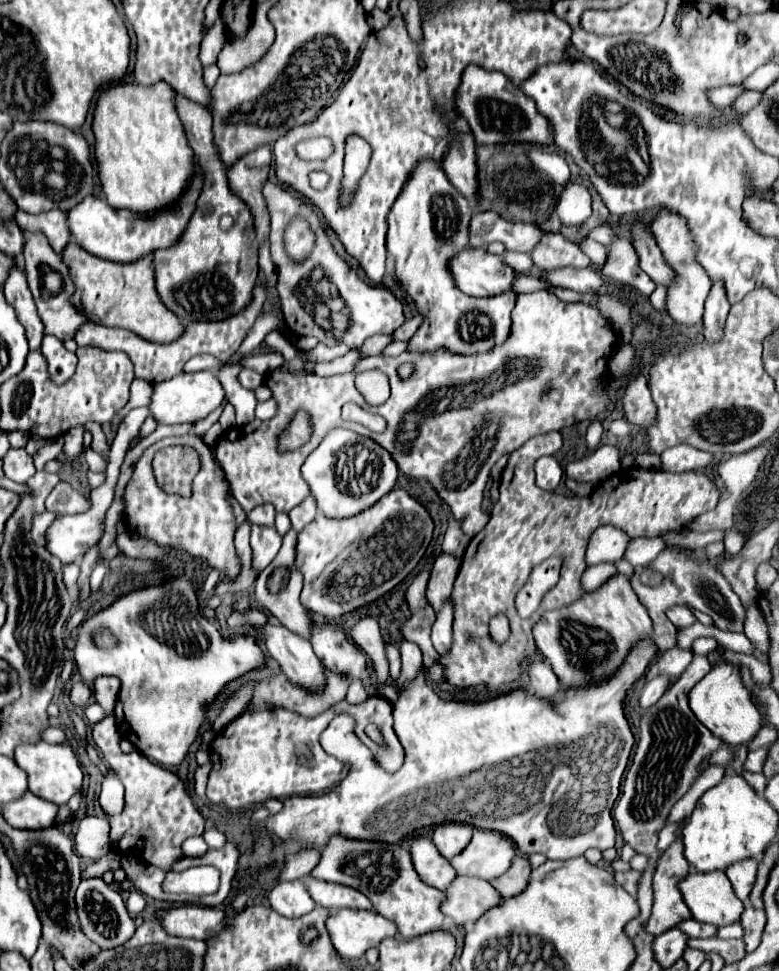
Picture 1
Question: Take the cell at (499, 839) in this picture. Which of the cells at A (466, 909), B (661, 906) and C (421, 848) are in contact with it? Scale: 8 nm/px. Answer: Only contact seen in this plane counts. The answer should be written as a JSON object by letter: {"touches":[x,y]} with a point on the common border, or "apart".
{"A":{"touches":[473,876]},"B":"apart","C":{"touches":[453,867]}}

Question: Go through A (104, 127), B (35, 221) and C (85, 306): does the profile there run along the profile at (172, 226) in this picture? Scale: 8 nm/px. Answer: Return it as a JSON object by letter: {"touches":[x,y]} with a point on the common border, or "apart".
{"A":{"touches":[157,208]},"B":{"touches":[66,225]},"C":{"touches":[103,258]}}

